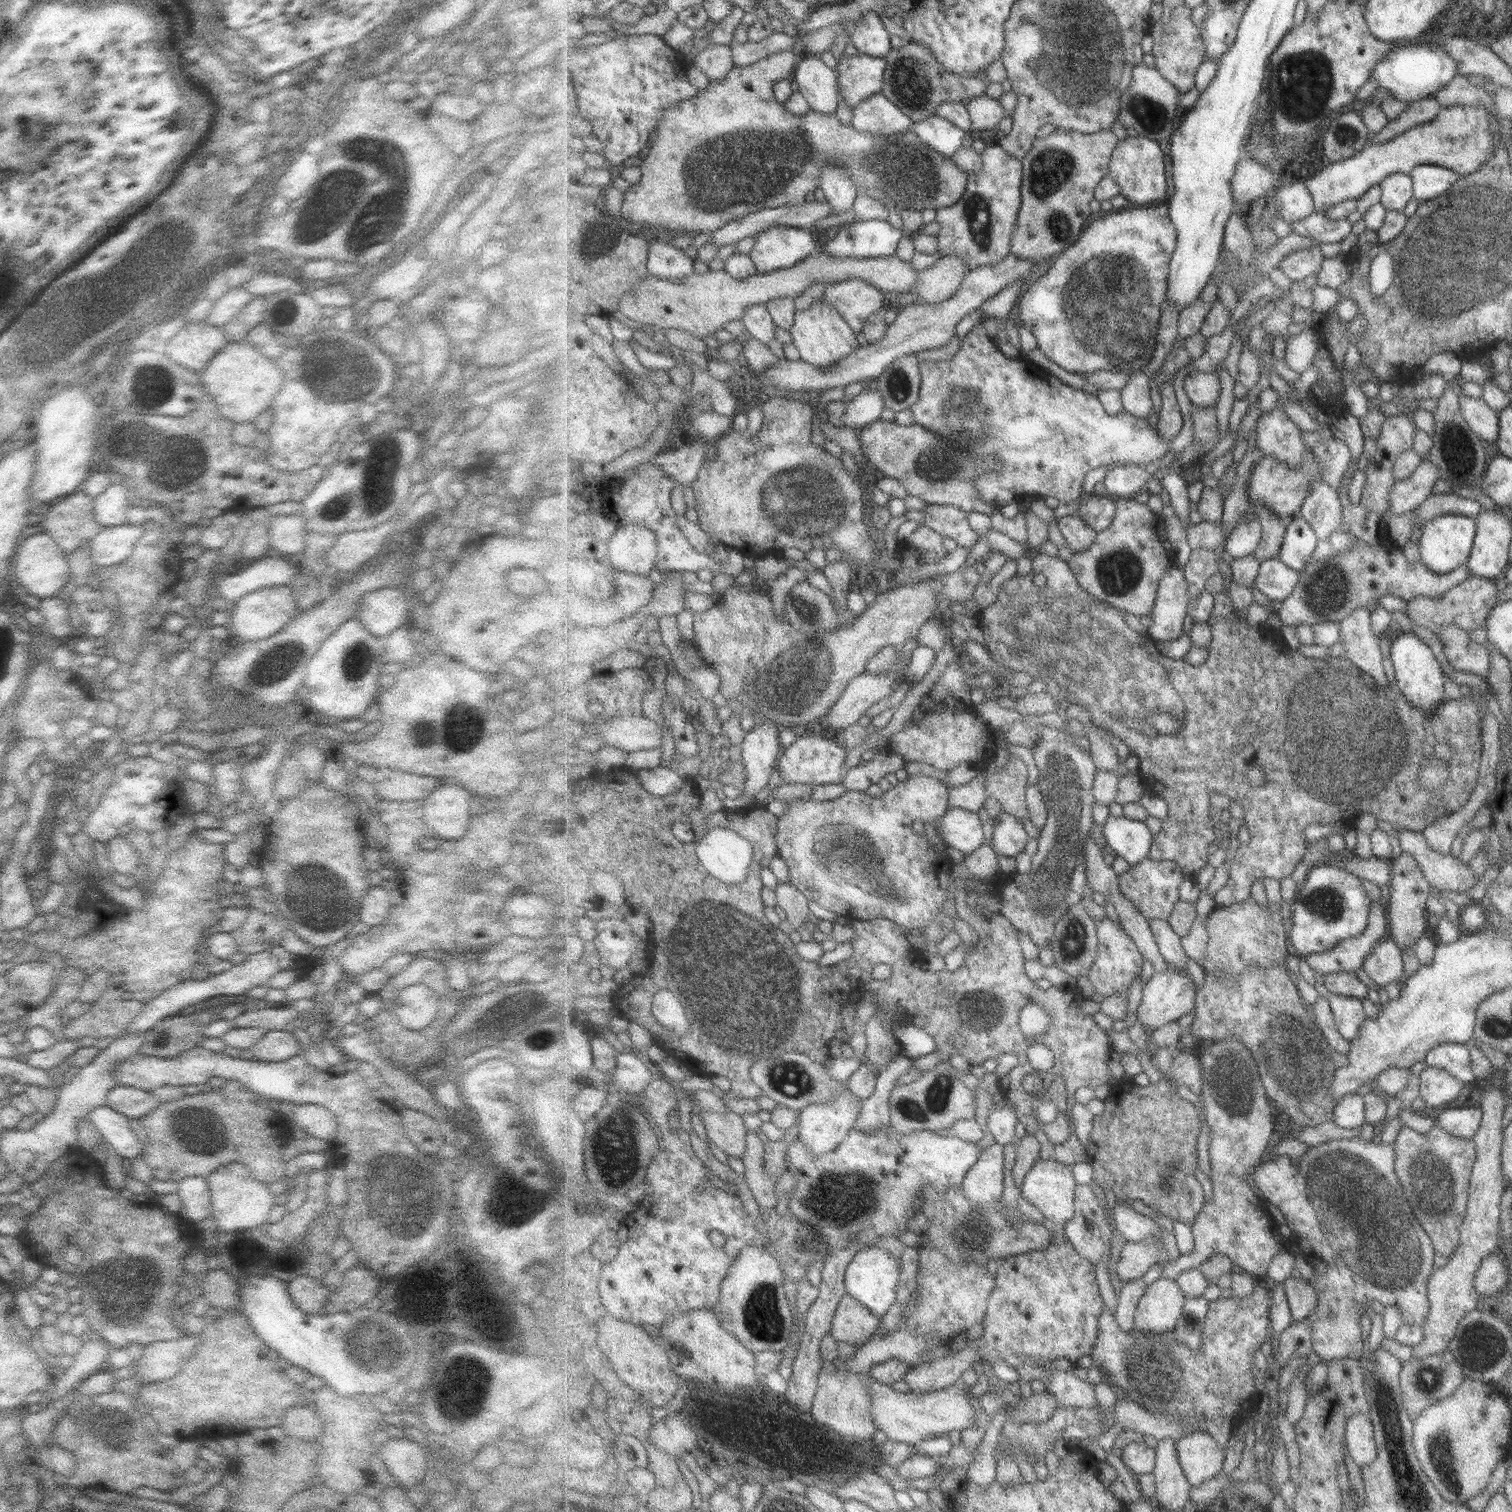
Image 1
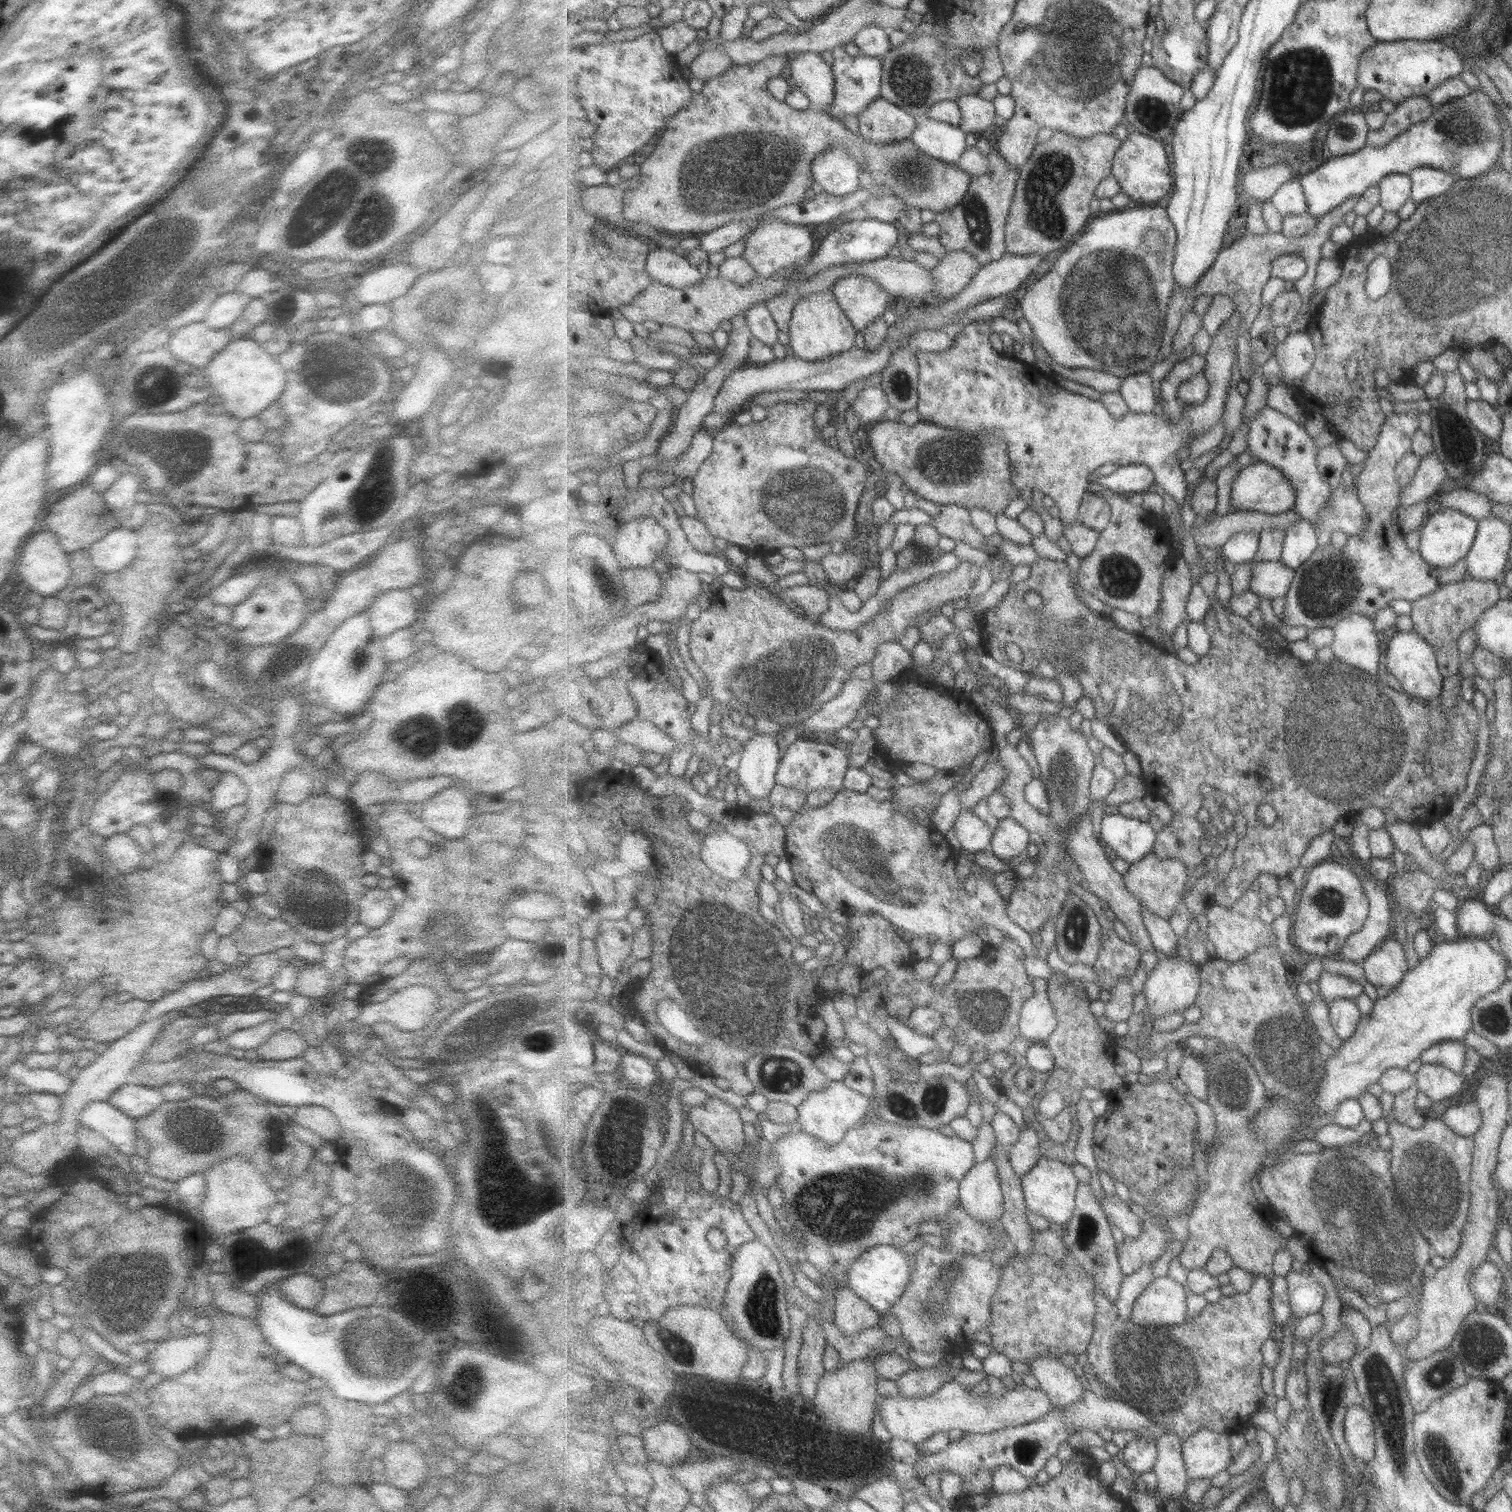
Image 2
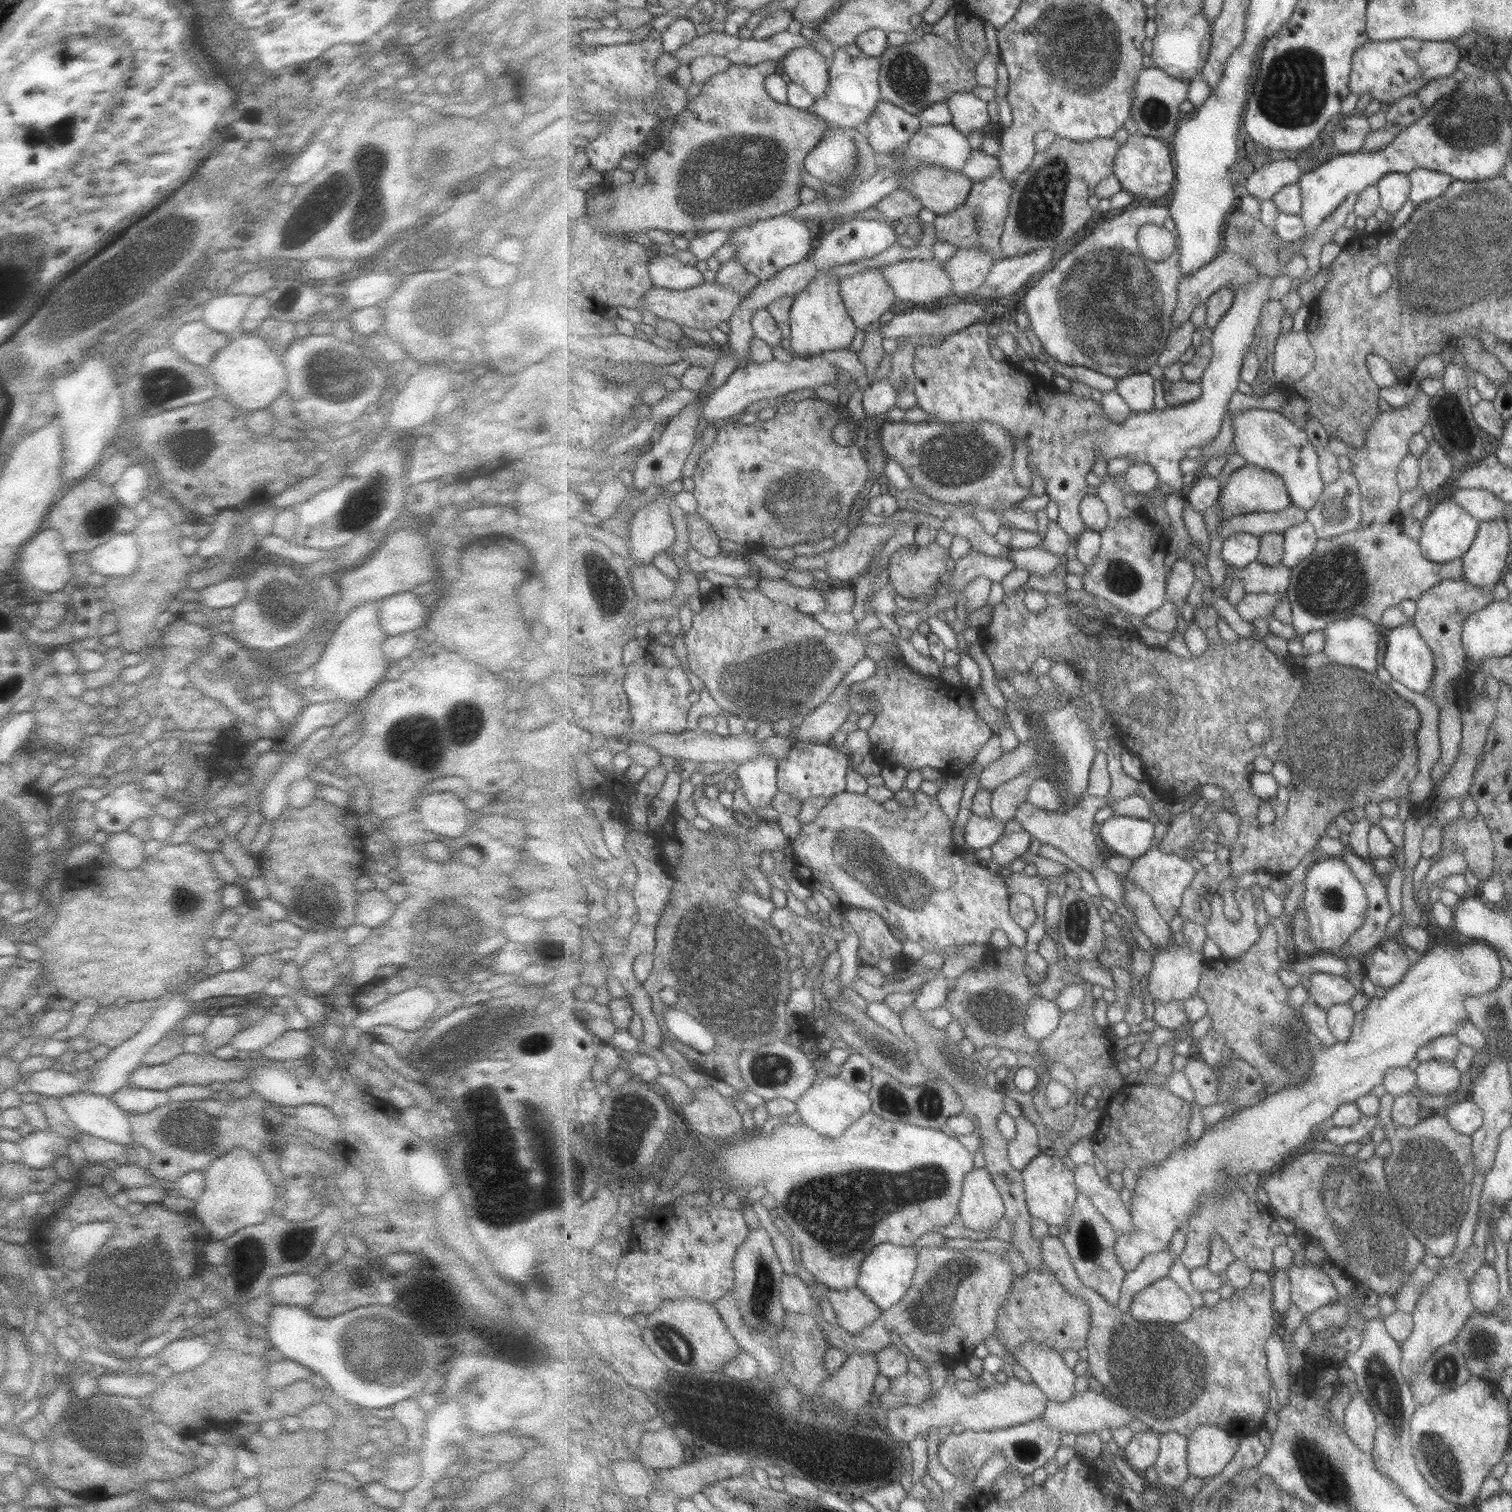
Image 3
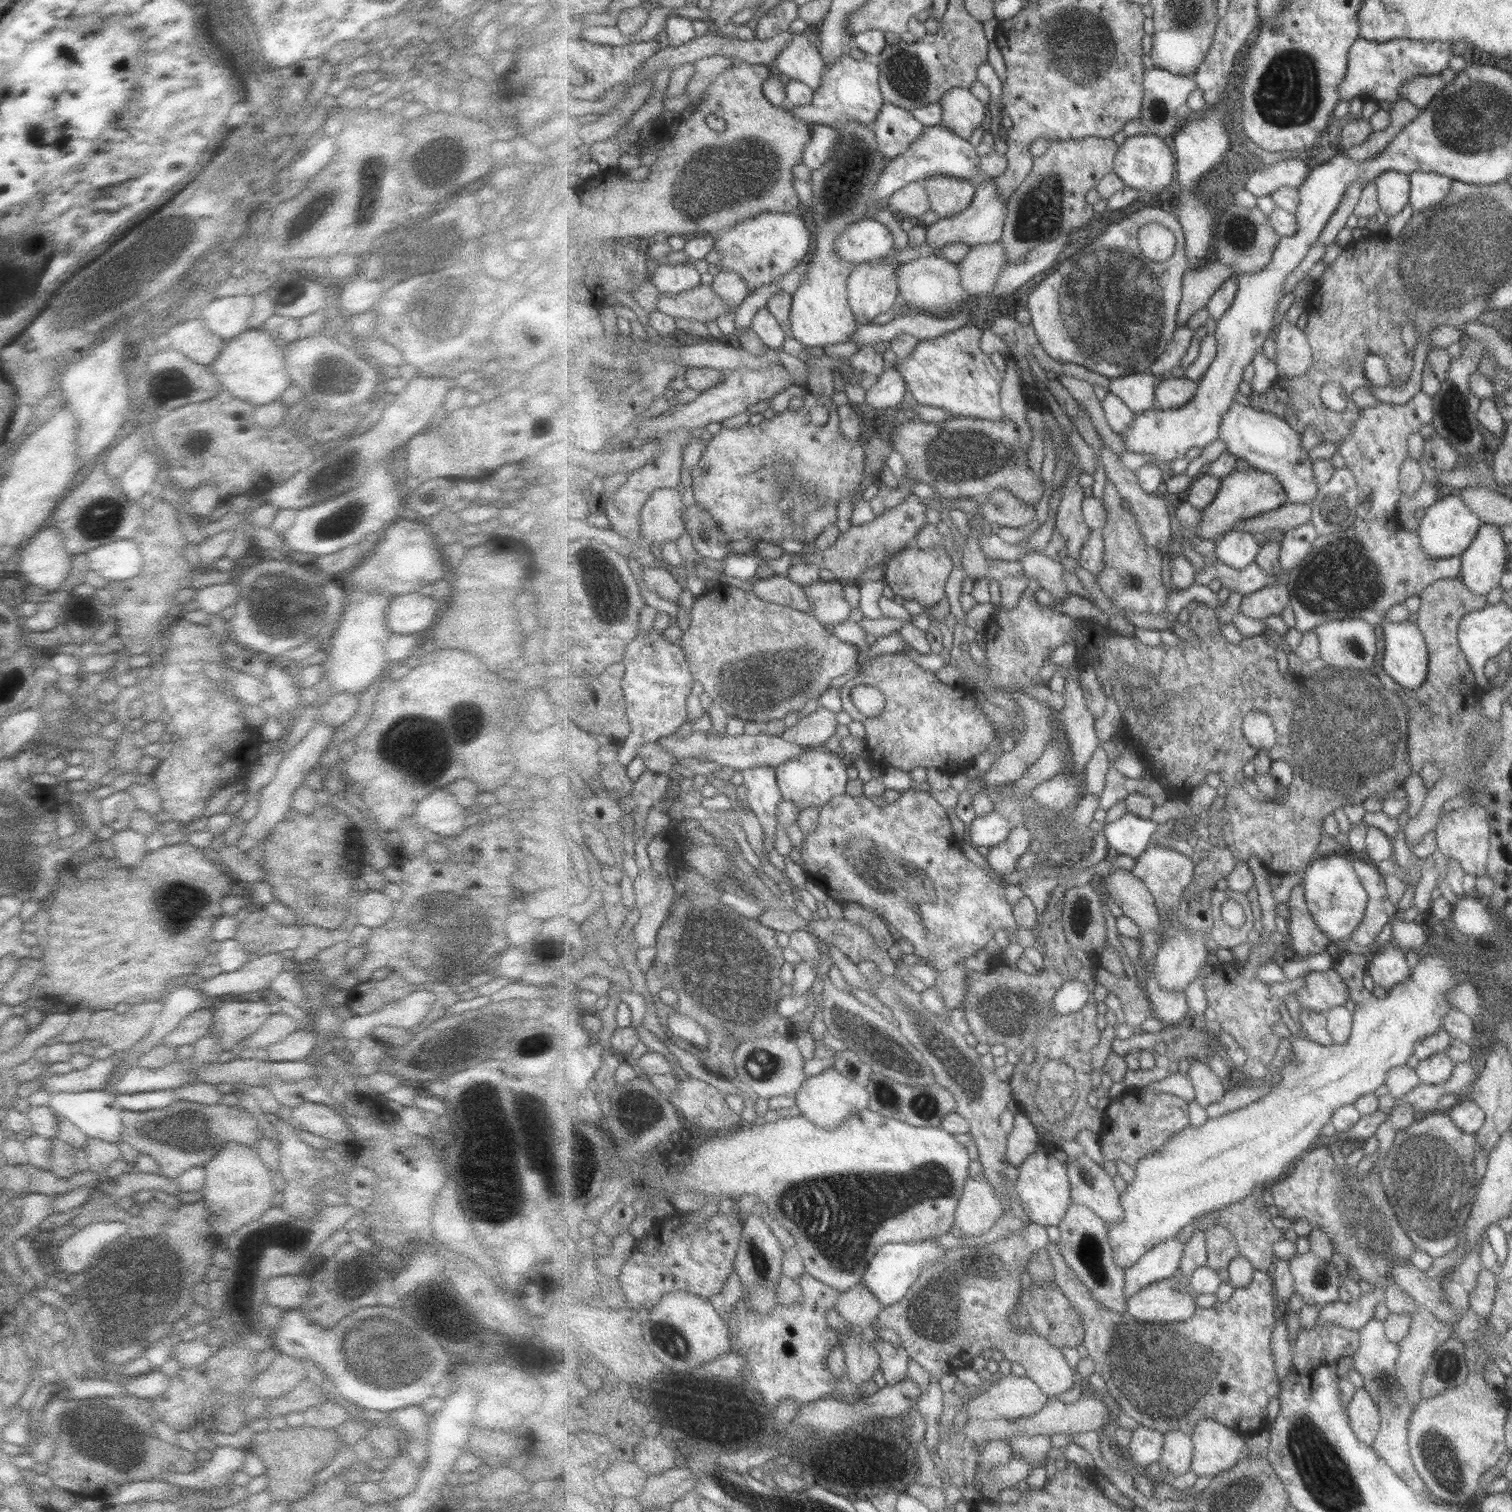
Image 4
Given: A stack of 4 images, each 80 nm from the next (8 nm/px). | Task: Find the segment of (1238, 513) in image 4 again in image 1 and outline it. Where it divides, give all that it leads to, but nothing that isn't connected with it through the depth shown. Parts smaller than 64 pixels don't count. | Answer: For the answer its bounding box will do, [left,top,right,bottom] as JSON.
[1250,450,1324,520]

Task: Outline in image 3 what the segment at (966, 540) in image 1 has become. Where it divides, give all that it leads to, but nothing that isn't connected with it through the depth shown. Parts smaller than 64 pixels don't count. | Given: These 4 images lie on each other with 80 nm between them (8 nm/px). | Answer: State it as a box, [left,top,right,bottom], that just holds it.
[942,505,1011,563]

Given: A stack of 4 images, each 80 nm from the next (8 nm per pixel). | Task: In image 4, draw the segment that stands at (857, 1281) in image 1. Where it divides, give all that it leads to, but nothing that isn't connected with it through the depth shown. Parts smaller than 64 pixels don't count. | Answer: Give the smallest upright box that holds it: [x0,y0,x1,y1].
[862,1240,946,1307]

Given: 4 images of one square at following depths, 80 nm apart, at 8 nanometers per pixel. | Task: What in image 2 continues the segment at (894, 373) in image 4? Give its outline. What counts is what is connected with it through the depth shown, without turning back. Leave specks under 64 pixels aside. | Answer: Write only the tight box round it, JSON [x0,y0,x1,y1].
[852,381,889,425]

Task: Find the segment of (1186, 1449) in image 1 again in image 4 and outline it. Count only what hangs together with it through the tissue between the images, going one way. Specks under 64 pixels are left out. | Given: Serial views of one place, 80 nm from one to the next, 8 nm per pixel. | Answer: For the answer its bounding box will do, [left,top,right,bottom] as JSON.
[1191,1420,1247,1478]

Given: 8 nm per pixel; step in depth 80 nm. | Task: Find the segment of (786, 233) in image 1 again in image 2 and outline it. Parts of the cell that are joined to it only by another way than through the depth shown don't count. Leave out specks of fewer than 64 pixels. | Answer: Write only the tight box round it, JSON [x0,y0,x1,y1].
[742,218,815,278]

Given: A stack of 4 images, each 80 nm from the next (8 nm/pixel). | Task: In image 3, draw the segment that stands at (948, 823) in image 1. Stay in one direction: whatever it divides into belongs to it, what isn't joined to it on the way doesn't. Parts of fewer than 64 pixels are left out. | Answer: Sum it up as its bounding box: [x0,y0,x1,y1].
[964,814,1006,852]

